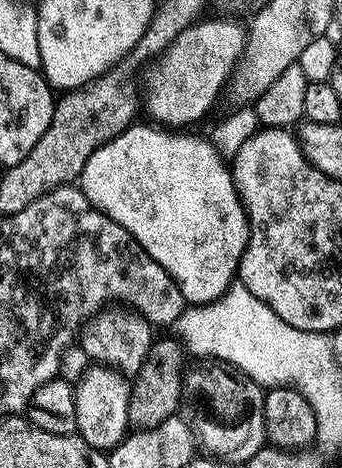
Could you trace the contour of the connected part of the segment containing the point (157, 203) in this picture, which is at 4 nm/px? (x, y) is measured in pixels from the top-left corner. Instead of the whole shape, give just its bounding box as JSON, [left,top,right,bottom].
[78,125,248,304]

